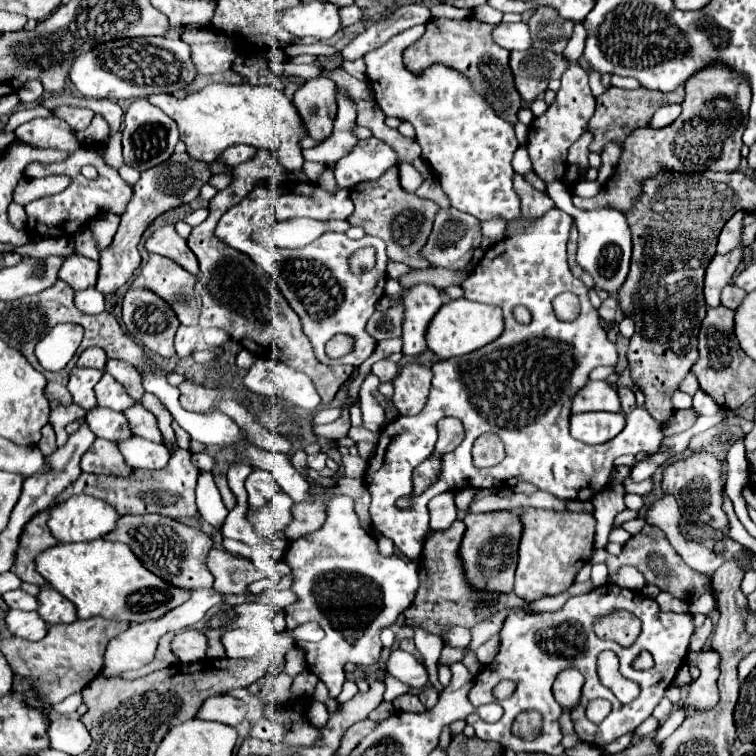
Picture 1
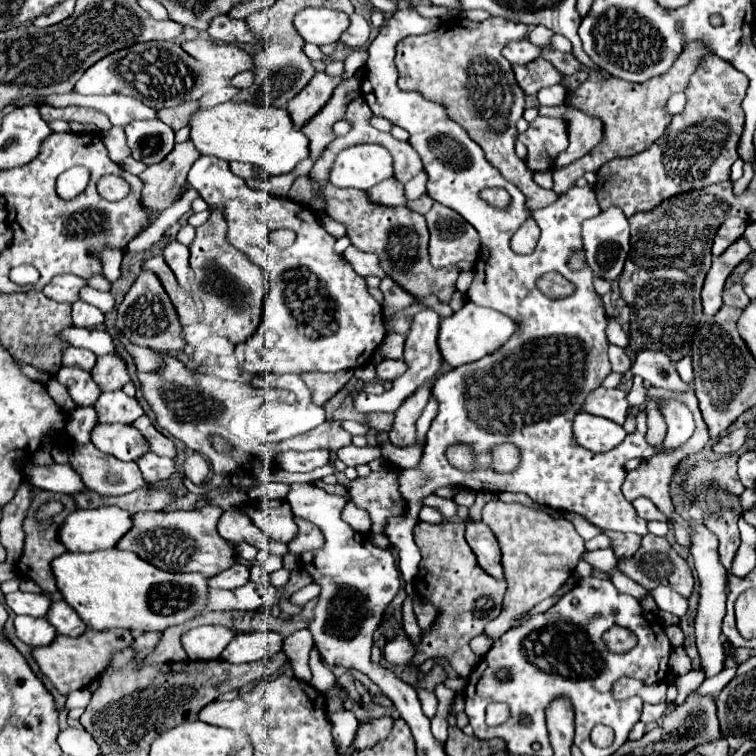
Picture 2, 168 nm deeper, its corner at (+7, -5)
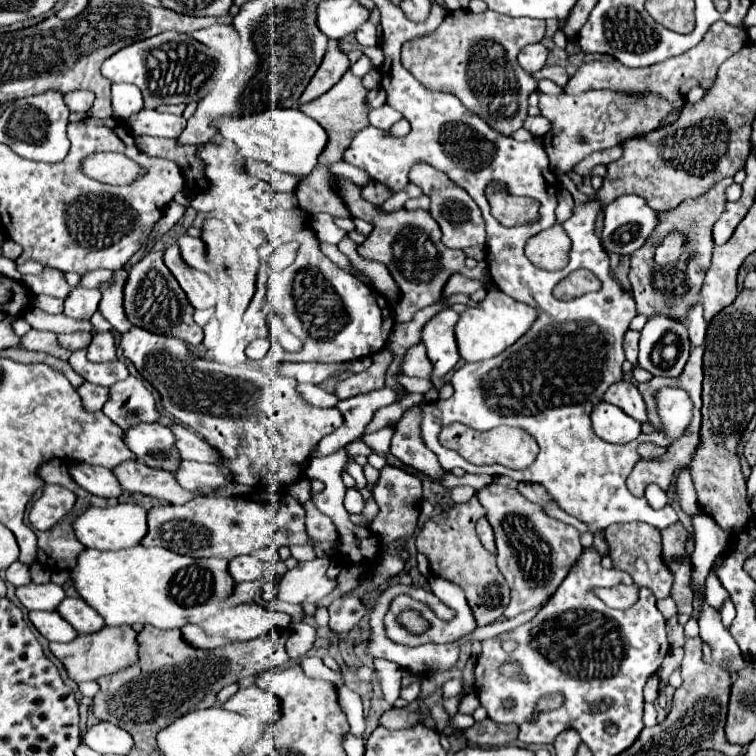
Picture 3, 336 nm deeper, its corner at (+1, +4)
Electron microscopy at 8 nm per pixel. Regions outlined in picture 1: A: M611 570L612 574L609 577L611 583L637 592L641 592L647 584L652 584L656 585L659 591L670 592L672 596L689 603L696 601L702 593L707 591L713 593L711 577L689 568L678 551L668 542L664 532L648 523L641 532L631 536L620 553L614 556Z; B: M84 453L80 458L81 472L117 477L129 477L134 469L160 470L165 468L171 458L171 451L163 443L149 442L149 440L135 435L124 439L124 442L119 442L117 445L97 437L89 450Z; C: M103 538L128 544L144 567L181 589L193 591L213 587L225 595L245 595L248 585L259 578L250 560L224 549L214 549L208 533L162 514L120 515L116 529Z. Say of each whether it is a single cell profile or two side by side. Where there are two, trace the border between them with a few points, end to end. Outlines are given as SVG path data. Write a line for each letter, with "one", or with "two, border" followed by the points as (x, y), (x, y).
A: two, border (612, 572), (623, 566), (632, 566), (642, 574), (647, 583)
B: two, border (117, 444), (124, 459), (134, 468)
C: two, border (213, 548), (206, 556), (206, 565), (214, 578), (213, 586)

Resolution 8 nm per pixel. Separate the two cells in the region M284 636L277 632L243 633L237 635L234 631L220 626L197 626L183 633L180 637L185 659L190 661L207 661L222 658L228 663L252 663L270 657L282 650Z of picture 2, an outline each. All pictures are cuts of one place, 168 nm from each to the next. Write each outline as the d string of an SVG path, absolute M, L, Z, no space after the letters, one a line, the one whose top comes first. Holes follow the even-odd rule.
M197 626L180 637L185 659L207 661L220 658L227 644L236 637L234 631L220 626Z
M277 632L243 633L233 637L220 658L228 663L252 663L282 650L284 636Z

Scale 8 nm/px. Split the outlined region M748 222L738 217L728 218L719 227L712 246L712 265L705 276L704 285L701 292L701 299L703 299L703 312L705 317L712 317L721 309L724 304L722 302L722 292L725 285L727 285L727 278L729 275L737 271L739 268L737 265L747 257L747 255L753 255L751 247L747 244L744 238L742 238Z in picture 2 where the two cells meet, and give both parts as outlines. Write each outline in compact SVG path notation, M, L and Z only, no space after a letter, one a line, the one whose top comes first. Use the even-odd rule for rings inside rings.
M738 217L728 218L719 227L712 246L712 256L721 255L729 246L742 238L748 222Z
M740 238L729 246L721 255L712 256L712 265L705 276L701 292L703 312L705 317L712 317L721 309L722 292L727 285L729 275L737 271L737 265L747 257L753 255L751 247L744 238Z

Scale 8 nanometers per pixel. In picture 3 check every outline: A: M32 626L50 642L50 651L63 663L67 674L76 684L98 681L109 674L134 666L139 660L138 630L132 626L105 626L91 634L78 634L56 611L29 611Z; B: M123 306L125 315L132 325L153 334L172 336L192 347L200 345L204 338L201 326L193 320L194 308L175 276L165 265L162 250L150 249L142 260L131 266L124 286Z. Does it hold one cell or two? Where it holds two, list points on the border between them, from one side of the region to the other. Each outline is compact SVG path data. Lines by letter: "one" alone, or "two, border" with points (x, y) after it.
A: two, border (78, 635), (67, 642), (50, 642)
B: one

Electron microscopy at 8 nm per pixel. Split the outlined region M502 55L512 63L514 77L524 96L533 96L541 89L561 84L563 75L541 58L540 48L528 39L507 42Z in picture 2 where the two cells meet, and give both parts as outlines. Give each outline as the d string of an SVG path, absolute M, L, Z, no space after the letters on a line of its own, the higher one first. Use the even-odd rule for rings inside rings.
M528 39L511 40L503 46L502 55L512 64L523 65L536 57L540 57L540 48L532 45Z
M541 56L523 65L512 64L512 69L524 96L533 96L541 89L561 84L563 79L563 75Z

